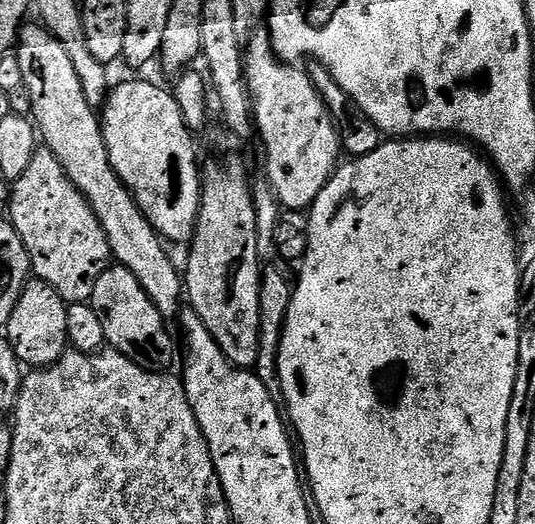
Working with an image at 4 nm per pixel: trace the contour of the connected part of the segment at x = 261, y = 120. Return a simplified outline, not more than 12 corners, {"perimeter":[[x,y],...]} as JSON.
{"perimeter":[[245,49],[254,130],[279,203],[306,212],[340,166],[310,74]]}

